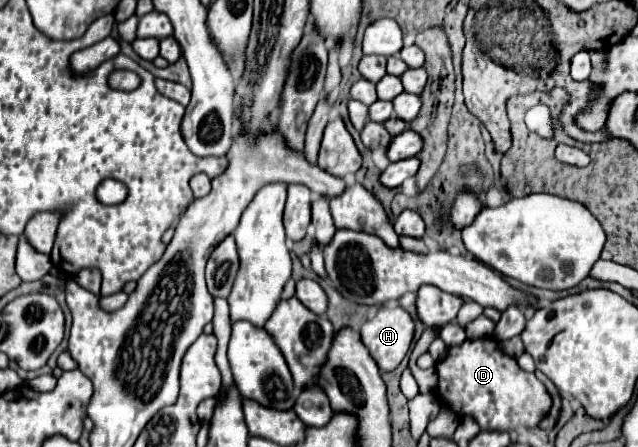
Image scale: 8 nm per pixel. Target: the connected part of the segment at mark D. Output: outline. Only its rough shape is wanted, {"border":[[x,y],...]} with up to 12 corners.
{"border":[[467,339],[437,363],[437,395],[483,431],[535,427],[545,385]]}

